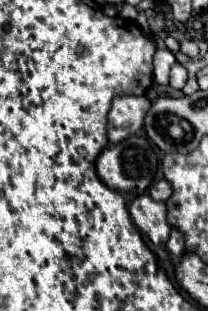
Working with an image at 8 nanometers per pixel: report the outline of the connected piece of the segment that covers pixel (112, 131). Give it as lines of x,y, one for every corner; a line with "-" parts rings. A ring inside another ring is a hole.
133,95
115,97
107,125
109,141
115,143
115,141
123,141
123,137
135,135
143,127
143,119
149,107
151,101
147,97
133,97

